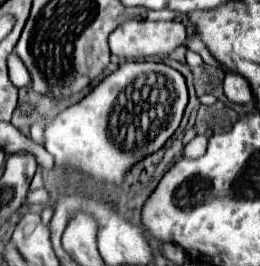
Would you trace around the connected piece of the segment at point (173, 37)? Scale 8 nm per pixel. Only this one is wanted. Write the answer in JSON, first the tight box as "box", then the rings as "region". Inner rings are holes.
{"box":[108,21,188,61],"region":[[[126,21],[110,33],[108,45],[112,55],[124,61],[144,61],[148,57],[170,55],[174,49],[184,45],[186,37],[188,37],[186,27],[178,21]]]}

